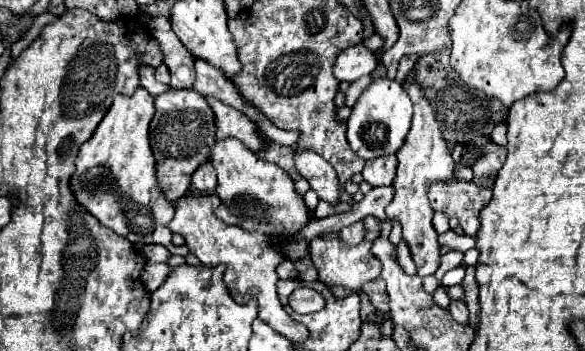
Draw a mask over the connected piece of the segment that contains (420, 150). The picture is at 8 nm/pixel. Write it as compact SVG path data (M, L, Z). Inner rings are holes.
M415 69L409 71L407 79L403 81L403 87L413 101L413 123L411 123L411 131L407 133L403 147L399 147L397 151L397 173L395 173L395 183L393 183L395 195L393 195L393 201L387 205L387 215L401 221L403 239L409 243L409 249L417 267L417 275L425 277L425 275L433 275L439 267L439 243L437 243L437 233L431 225L433 209L427 199L427 189L433 181L451 179L455 163L451 159L451 149L447 141L443 139L441 129L437 125L435 111L431 109L427 97L423 95L421 85L415 81Z

